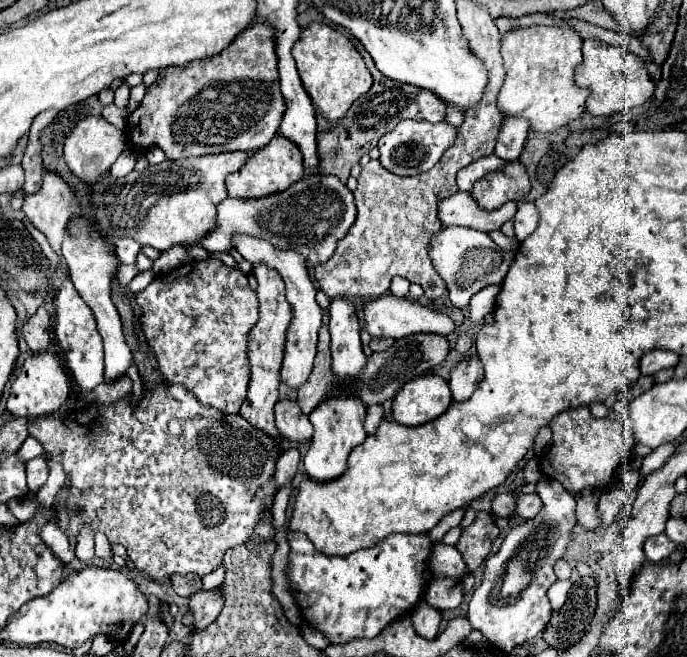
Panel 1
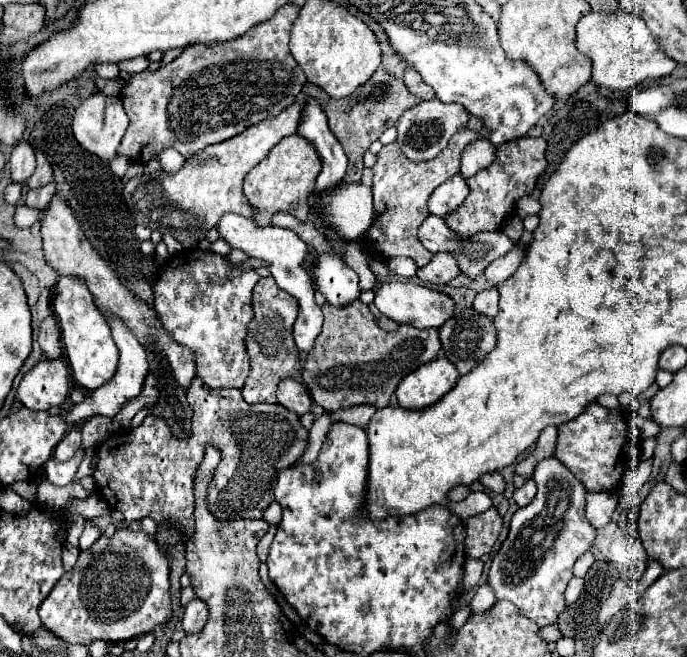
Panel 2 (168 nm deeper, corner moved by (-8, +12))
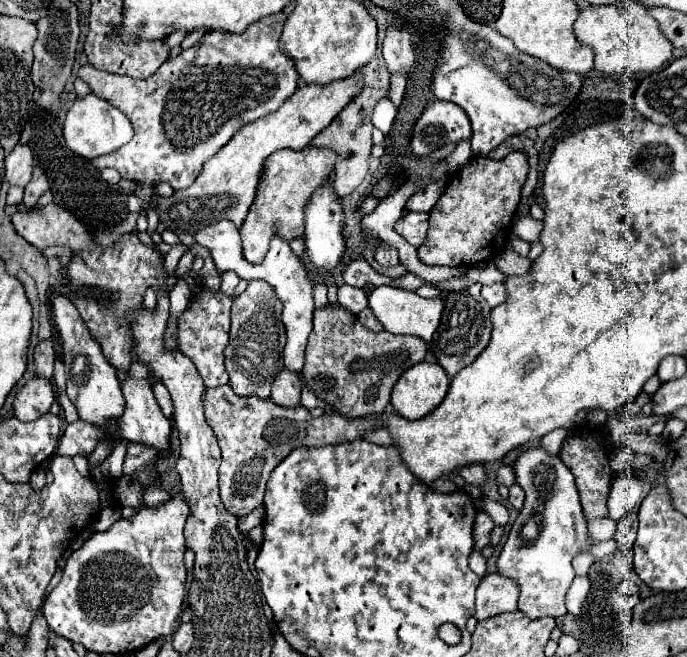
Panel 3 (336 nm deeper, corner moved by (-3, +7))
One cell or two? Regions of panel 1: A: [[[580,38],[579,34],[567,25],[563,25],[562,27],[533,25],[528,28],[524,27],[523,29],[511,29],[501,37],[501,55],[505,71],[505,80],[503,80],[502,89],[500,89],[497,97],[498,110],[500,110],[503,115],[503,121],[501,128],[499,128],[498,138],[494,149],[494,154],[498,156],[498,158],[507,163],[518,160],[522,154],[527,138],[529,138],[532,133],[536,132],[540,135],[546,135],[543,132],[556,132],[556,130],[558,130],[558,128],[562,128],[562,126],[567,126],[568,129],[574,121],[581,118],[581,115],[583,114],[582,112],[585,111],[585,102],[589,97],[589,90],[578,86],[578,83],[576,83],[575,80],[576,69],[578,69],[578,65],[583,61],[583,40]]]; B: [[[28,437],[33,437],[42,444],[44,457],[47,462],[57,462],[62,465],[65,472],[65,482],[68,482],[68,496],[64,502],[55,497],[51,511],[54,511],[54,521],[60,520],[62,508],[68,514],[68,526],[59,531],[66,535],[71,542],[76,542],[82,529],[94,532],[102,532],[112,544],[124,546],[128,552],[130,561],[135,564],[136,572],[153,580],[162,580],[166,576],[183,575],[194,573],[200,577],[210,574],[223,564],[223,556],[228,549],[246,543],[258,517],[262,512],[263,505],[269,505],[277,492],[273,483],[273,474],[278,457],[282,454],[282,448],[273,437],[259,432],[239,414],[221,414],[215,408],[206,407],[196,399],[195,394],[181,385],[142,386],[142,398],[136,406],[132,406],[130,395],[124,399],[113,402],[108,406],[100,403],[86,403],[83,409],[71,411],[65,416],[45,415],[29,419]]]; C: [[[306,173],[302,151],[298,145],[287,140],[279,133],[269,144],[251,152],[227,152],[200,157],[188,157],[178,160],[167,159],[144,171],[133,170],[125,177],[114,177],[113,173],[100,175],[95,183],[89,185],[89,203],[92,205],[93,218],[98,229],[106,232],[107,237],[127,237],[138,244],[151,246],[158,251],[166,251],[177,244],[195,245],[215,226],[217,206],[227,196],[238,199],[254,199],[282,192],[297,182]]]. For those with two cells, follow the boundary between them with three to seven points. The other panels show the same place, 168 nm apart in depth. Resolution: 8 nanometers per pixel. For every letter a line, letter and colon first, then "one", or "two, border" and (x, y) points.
A: two, border (503, 116), (514, 115), (524, 118), (528, 122), (530, 134)
B: one
C: two, border (251, 153), (239, 168), (232, 171), (224, 179), (228, 195)

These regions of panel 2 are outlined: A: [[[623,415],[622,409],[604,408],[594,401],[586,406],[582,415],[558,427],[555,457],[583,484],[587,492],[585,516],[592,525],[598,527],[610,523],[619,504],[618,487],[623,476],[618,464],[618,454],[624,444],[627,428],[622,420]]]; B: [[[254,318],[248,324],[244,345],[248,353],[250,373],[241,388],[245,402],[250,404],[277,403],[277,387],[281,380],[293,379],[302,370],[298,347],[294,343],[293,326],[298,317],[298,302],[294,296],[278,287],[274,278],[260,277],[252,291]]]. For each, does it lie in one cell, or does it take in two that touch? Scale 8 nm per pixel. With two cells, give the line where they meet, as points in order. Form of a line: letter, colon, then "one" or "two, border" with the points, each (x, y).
A: two, border (617, 490), (589, 491), (587, 493)
B: one

